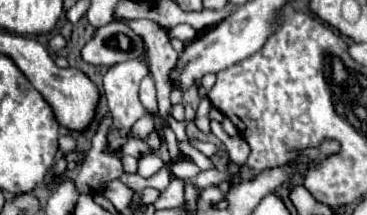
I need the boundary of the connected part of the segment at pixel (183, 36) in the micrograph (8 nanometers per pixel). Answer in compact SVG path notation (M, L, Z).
M179 24L179 26L171 28L167 32L167 36L169 36L169 40L171 38L177 38L177 40L193 40L197 36L197 32L191 26L187 26L187 24Z

